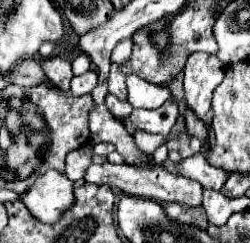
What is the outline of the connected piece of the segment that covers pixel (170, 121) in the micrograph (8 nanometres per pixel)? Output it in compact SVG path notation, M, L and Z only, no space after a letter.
M167 100L157 110L133 110L133 114L125 120L125 128L129 134L133 134L135 130L145 130L145 132L169 136L177 116L179 116L177 106L171 100Z

